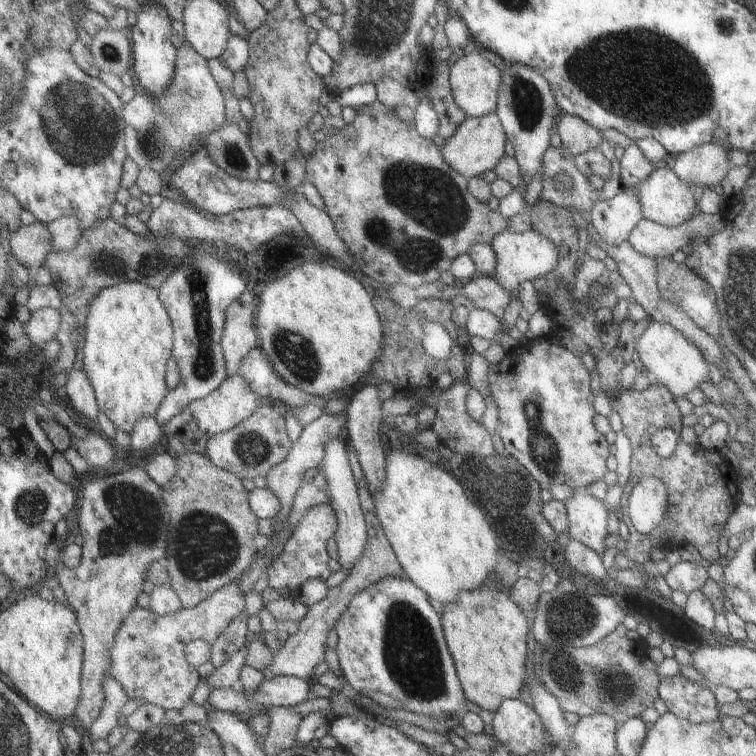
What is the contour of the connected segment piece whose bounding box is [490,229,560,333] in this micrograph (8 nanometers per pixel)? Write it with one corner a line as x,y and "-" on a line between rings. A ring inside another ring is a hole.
506,229
494,238
490,244
496,254
496,270
493,276
508,292
514,294
514,302
506,306
506,311
500,318
500,328
508,333
508,330
515,326
519,312
523,308
523,304
517,302
520,284
524,281
533,282
535,279
551,272
560,260
559,251
552,240
548,240
546,236
533,229
526,232
510,232

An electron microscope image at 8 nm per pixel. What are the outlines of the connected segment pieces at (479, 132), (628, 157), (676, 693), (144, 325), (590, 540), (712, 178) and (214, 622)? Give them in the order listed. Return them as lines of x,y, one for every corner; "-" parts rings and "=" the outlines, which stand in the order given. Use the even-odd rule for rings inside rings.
491,113
480,117
468,117
458,126
456,133
442,148
447,164
468,179
480,177
480,174
484,175
485,172
499,165
505,156
506,140
506,132
503,131
499,115
=
631,143
620,160
620,178
623,185
637,186
649,178
657,167
644,157
636,144
=
676,674
662,678
657,690
657,698
664,701
668,712
676,718
696,724
714,722
722,716
713,688
704,683
=
128,280
120,282
120,284
116,284
116,286
110,286
107,289
102,290
102,292
96,296
95,302
92,302
91,305
88,324
86,324
86,336
83,350
85,370
90,374
90,378
92,378
92,385
94,386
100,409
111,419
118,429
129,434
134,432
134,428
138,426
138,422
140,422
144,416
158,415
158,410
160,410
162,402
168,398
168,394
173,392
171,387
168,386
167,373
175,351
175,324
172,322
167,307
163,304
160,289
149,286
144,282
=
584,489
572,492
568,500
564,500
568,520
568,534
582,542
590,550
603,554
607,550
604,538
608,537
608,510
604,503
590,496
=
704,142
679,153
671,169
676,176
693,189
695,186
714,188
715,185
722,182
728,172
734,169
734,166
728,159
728,150
726,148
722,148
716,142
=
238,579
221,589
207,601
199,606
185,607
176,614
157,614
152,609
136,606
136,611
124,622
124,627
119,631
119,638
116,638
116,646
112,648
112,670
110,675
118,680
126,692
130,694
130,700
139,704
154,704
165,710
179,709
182,711
195,697
196,690
202,686
203,678
198,672
198,667
187,660
185,651
188,644
203,639
214,643
230,626
240,614
246,610
246,594
240,590

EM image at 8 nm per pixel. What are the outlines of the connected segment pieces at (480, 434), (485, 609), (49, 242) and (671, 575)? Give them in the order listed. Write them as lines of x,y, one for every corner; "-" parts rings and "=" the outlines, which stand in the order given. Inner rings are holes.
465,379
454,380
454,383
439,393
439,403
437,409
437,419
432,428
442,442
447,445
454,453
463,453
470,455
490,456
494,458
498,455
497,448
492,443
490,432
478,421
476,422
467,414
466,399
471,391
471,386
=
484,587
464,590
457,601
445,605
442,614
448,647
454,656
455,670
469,704
481,711
494,713
508,698
518,699
520,690
524,688
529,614
518,607
505,592
=
37,219
13,233
11,242
12,250
20,258
20,262
33,271
46,264
48,254
51,254
54,248
50,223
=
682,561
668,570
663,578
672,591
678,590
688,595
702,588
709,576
706,566
701,566
696,562

